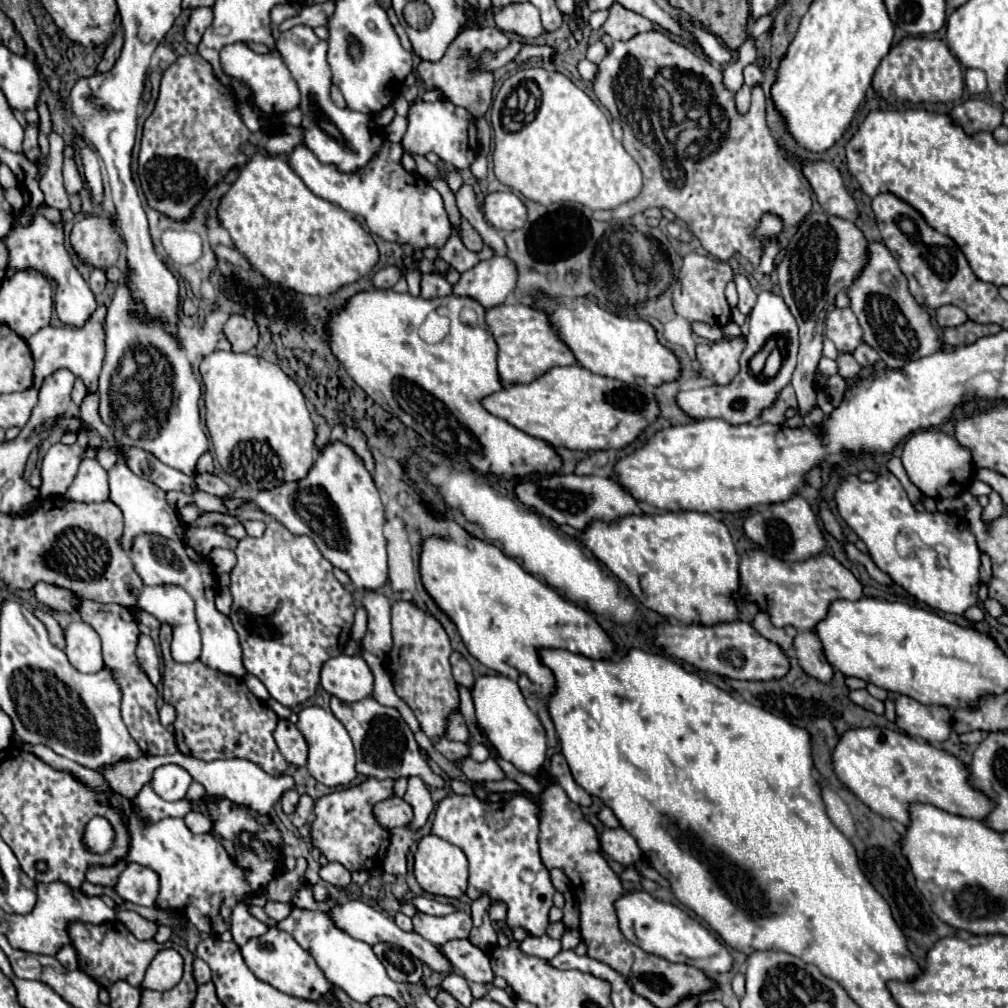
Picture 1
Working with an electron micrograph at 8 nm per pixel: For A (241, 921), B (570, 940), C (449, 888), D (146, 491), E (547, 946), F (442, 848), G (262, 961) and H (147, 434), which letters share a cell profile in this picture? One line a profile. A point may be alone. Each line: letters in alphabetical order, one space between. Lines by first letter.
A
B
C F
D
E
G
H

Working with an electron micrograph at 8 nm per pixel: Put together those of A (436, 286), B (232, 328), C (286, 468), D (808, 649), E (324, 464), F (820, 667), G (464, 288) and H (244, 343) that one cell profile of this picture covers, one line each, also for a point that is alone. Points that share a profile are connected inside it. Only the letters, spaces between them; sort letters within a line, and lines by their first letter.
A
B H
C
D F
E
G

